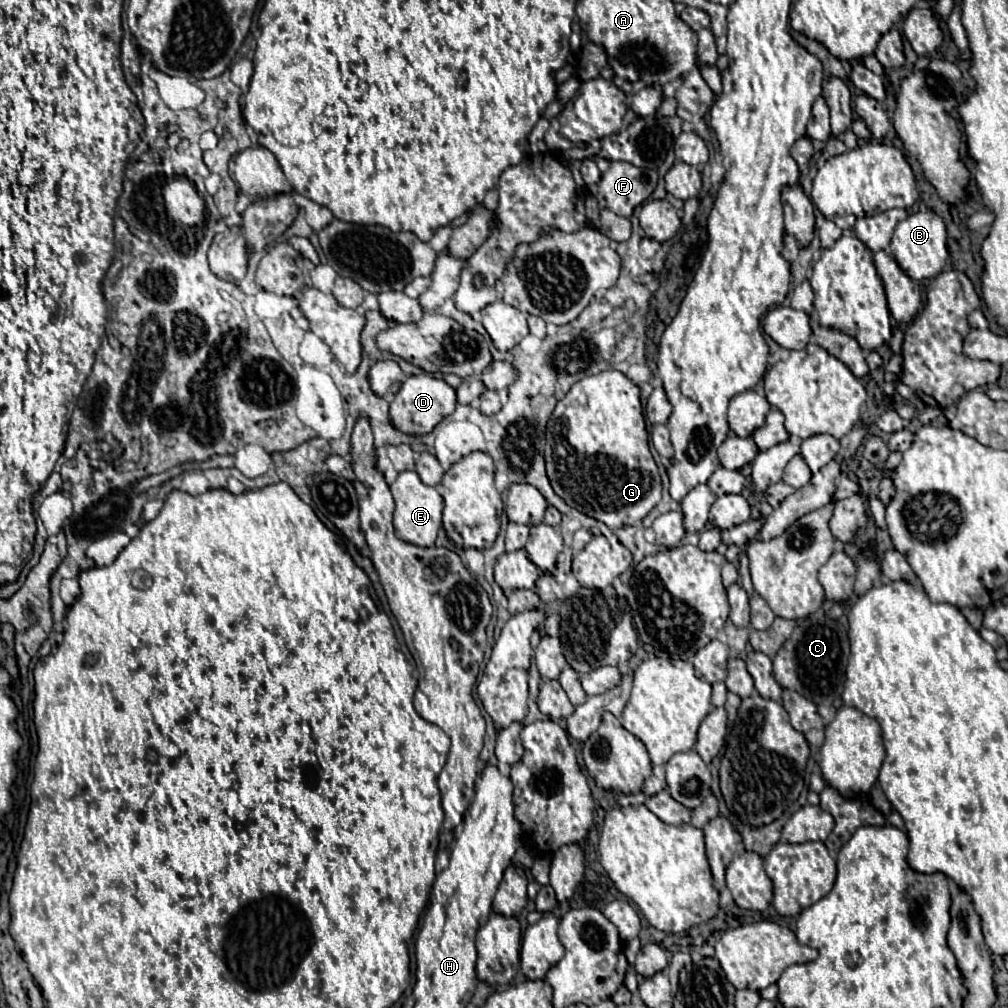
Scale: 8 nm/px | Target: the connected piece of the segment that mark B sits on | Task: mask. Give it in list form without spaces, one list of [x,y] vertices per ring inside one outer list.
[[[918,211],[918,213],[908,215],[894,229],[894,237],[892,237],[892,243],[890,243],[890,253],[898,261],[900,269],[908,277],[912,277],[914,281],[936,277],[949,258],[946,225],[944,225],[942,217],[938,217],[934,211],[926,211],[926,213]]]

